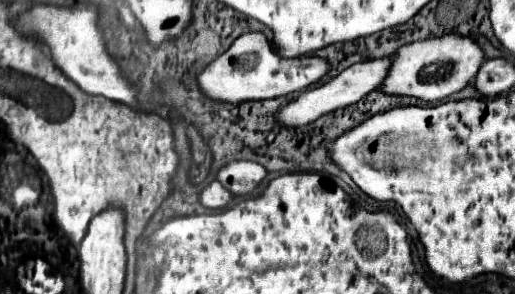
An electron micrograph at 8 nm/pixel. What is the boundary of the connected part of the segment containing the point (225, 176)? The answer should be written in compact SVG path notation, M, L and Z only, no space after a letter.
M234 161L220 169L218 181L236 195L248 195L262 185L268 171L254 161Z

